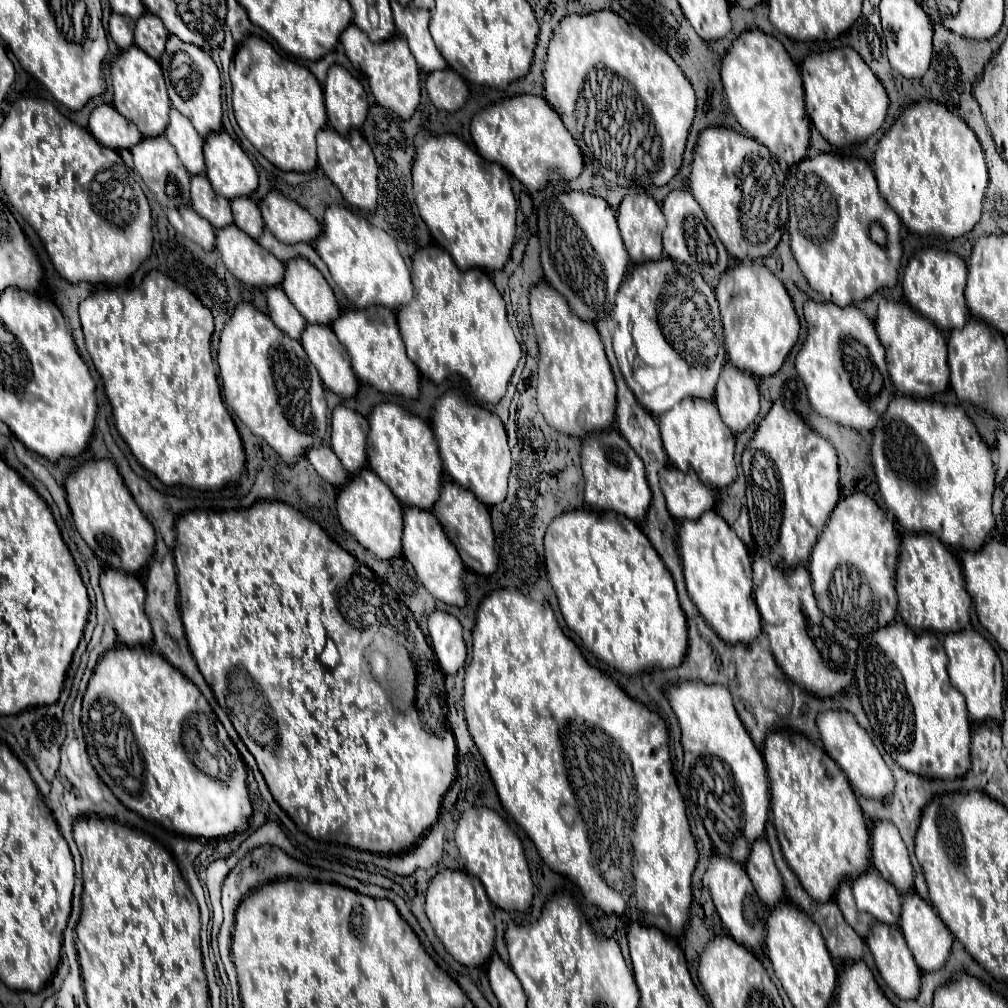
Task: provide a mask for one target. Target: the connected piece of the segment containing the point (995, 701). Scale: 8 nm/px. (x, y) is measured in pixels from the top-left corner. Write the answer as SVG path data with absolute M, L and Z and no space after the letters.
M966 629L960 633L948 633L944 637L944 649L948 655L948 675L950 683L964 695L968 705L970 721L982 725L1000 725L1004 719L1002 709L1002 695L1004 695L1004 681L1002 681L1002 663L992 649L992 645L974 629Z

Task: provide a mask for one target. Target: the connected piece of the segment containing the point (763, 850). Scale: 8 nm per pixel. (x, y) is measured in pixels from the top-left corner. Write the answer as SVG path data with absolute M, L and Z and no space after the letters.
M764 837L754 841L750 857L746 861L746 873L766 907L774 907L784 899L782 877L774 865L772 851L768 849L768 843L764 841Z

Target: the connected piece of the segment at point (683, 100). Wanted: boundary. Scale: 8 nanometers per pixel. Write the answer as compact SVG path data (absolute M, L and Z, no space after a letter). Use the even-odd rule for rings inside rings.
M594 11L588 15L572 13L560 21L546 53L544 91L546 101L570 129L574 141L586 143L586 147L596 155L596 169L606 181L620 187L650 189L666 185L678 173L696 111L694 89L674 59L620 15L612 11ZM578 99L586 99L582 125L578 123ZM612 133L616 133L616 141L612 141L612 145L604 145L604 139L614 139Z

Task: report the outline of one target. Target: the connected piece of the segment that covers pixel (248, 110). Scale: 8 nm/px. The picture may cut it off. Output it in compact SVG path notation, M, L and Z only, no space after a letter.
M246 37L230 65L234 117L246 139L280 171L308 173L316 167L316 133L326 127L322 87L302 65L280 57L260 37Z

